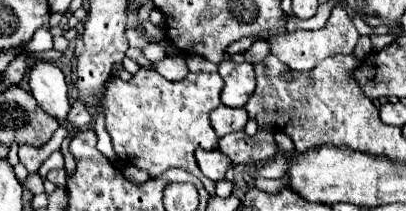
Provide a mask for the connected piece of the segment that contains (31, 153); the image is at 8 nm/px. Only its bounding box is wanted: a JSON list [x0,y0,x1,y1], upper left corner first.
[18,125,70,173]

